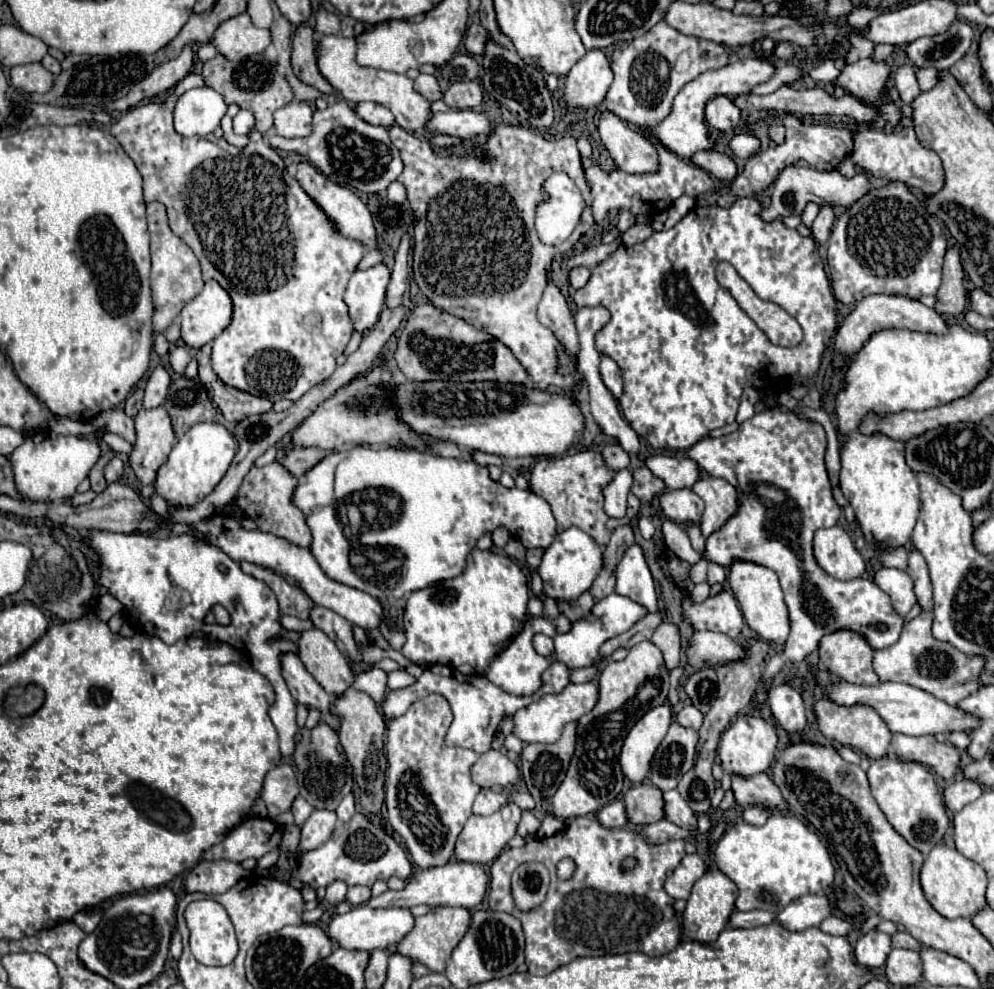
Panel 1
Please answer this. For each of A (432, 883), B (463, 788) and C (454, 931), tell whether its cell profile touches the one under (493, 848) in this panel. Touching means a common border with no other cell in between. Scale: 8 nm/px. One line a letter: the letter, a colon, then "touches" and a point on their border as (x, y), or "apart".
A: touches (470, 861)
B: touches (458, 837)
C: apart

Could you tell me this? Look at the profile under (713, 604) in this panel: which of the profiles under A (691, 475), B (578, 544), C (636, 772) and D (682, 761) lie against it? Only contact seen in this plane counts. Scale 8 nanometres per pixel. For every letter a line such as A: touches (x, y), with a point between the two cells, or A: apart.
A: apart
B: apart
C: apart
D: apart

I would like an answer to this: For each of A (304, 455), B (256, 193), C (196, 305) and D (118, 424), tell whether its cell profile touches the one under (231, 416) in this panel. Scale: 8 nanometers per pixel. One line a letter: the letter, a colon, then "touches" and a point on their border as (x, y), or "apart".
A: apart
B: touches (233, 385)
C: touches (202, 346)
D: apart

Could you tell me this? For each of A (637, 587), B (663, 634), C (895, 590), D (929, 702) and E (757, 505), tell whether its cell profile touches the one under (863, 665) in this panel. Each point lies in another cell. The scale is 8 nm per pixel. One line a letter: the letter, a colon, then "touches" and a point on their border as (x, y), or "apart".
A: apart
B: apart
C: apart
D: touches (858, 683)
E: touches (848, 629)

